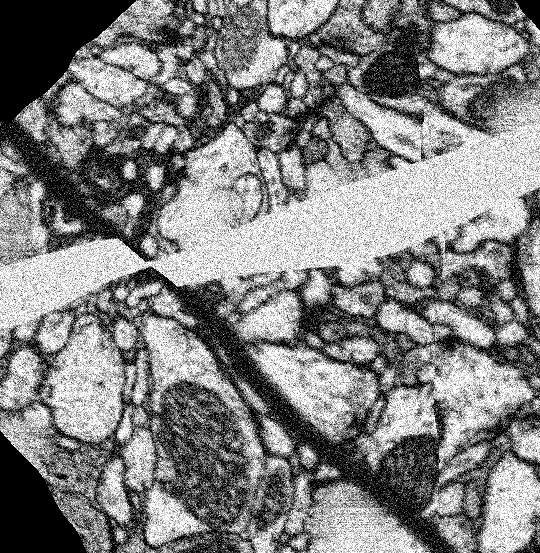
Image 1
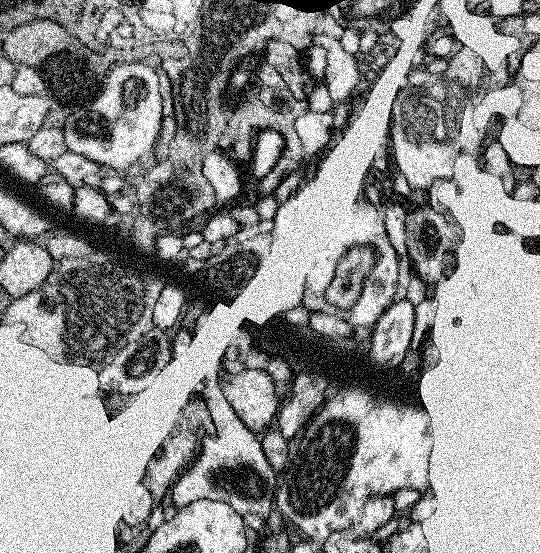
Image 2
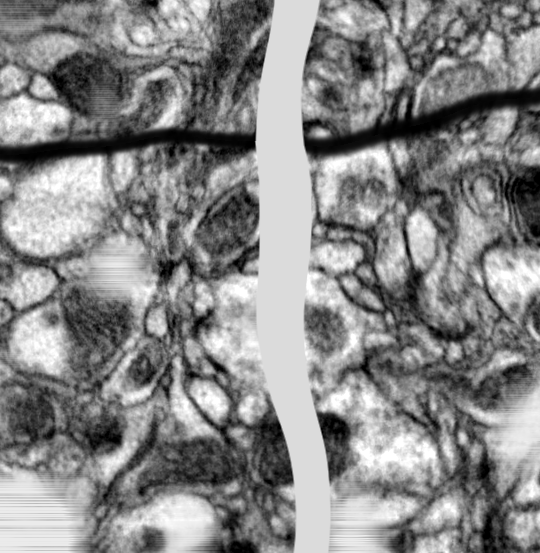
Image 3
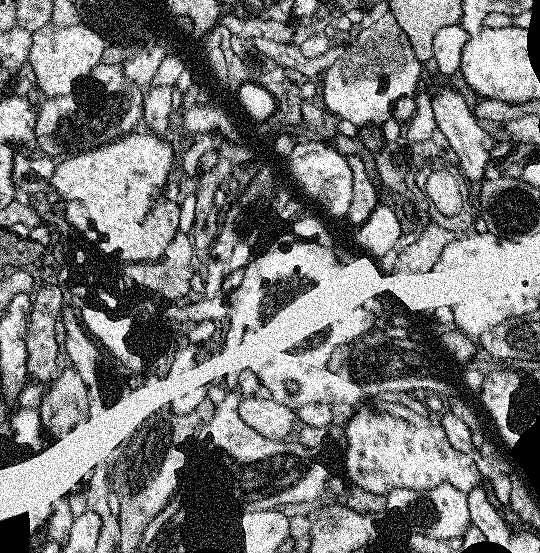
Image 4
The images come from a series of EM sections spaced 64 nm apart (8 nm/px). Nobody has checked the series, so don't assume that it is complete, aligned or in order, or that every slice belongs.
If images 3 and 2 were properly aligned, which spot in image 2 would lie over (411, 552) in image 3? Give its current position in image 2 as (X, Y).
(398, 551)

